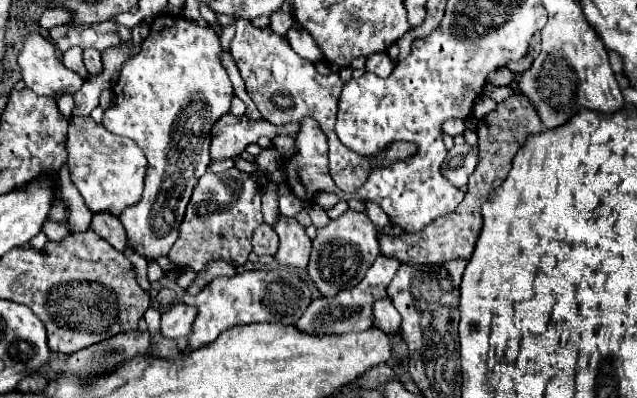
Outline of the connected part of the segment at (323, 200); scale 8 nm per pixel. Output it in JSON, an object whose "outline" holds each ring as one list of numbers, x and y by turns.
{"outline":[[321,192,317,194,315,202,323,208,323,210,328,211,333,206,335,206,340,199,334,193]]}

